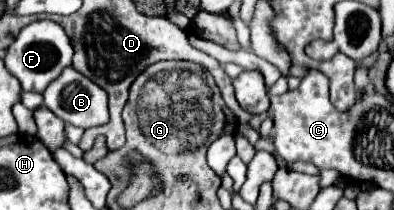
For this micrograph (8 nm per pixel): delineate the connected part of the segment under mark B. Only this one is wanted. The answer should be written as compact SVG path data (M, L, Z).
M72 66L62 74L62 78L56 78L44 92L44 104L66 124L80 126L80 128L94 128L104 126L110 122L108 116L108 94L98 84L88 80L86 76L78 74Z

